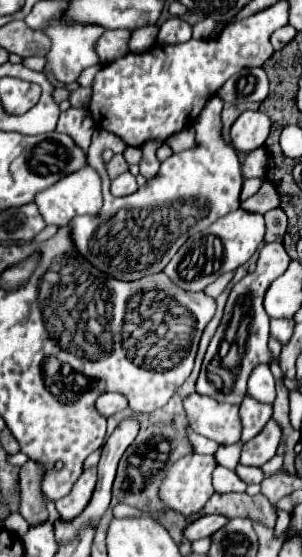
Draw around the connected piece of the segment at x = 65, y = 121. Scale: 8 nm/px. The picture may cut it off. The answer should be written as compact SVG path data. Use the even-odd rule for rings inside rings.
M70 107L68 111L60 113L60 121L58 121L56 131L70 135L80 145L80 149L88 149L90 137L94 133L94 123L92 123L86 109L72 109Z

